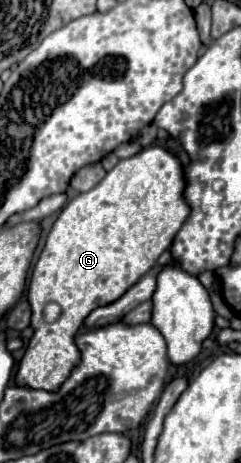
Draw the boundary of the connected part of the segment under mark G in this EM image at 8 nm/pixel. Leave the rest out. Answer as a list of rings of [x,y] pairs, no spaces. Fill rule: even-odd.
[[[150,145],[134,157],[120,159],[94,189],[64,205],[28,287],[34,335],[20,361],[18,385],[46,391],[60,387],[80,361],[74,335],[86,315],[122,297],[172,245],[190,215],[190,205],[182,195],[184,189],[186,177],[178,157],[162,145]]]

